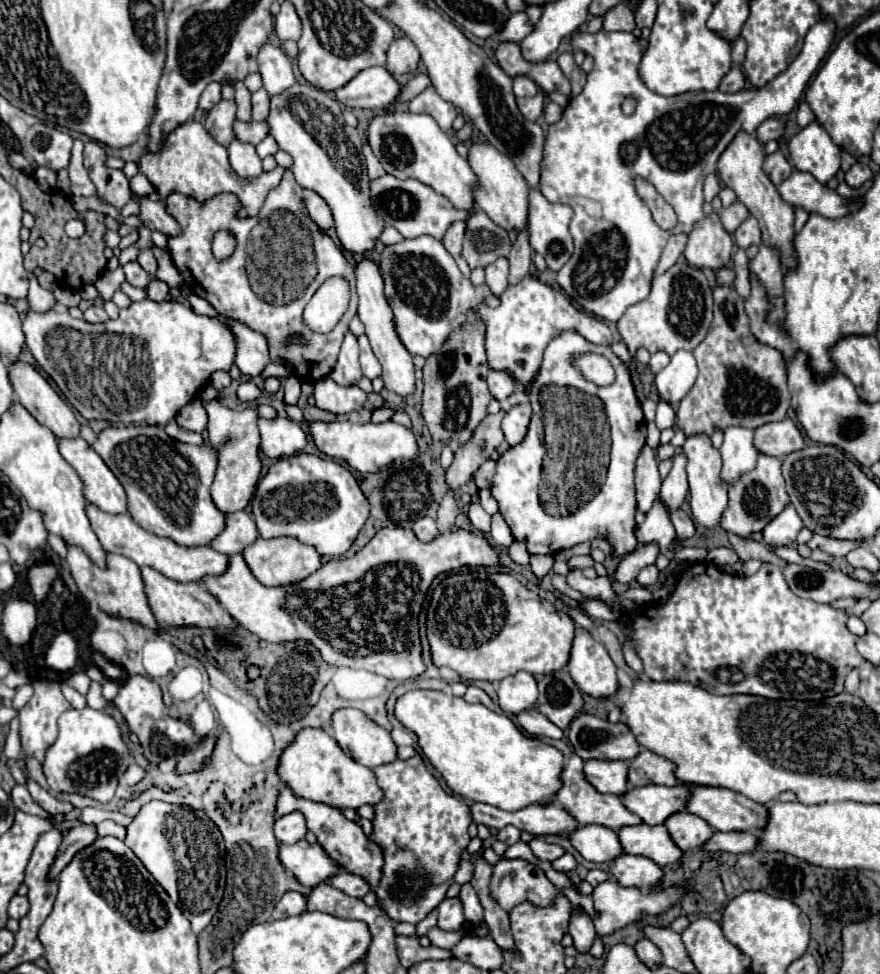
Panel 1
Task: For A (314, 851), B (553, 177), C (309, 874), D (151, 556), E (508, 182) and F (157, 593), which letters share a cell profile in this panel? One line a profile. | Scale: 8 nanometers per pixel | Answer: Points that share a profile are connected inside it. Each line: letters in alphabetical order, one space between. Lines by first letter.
A C
B
D
E
F

